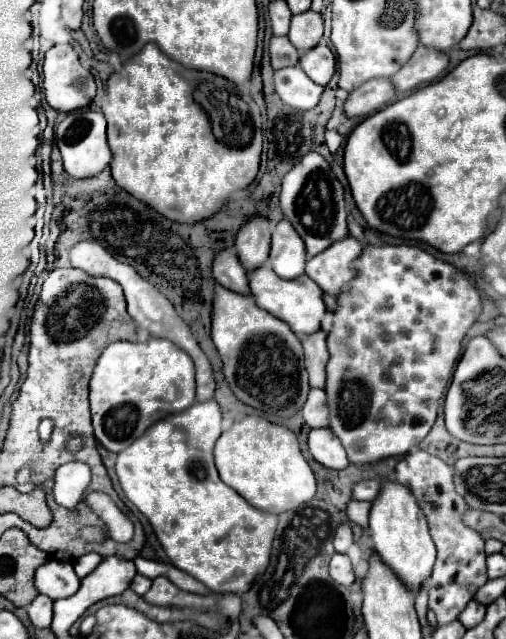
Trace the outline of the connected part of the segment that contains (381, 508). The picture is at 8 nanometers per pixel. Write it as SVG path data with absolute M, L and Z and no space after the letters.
M383 481L379 497L373 501L371 515L369 515L369 529L371 529L371 541L373 549L379 555L379 559L395 571L397 579L413 593L421 591L425 581L431 575L433 563L435 563L435 543L429 535L427 521L419 505L415 503L413 493L409 487L403 487L399 483Z

